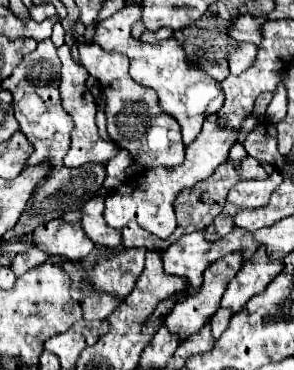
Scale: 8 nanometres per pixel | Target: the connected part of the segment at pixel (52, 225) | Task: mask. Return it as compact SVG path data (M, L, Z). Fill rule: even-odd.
M52 219L46 225L40 225L32 233L32 241L48 255L60 255L68 261L82 261L96 247L84 233L80 221L68 223L62 219Z

